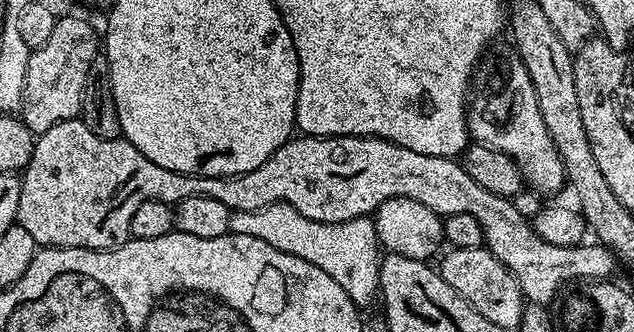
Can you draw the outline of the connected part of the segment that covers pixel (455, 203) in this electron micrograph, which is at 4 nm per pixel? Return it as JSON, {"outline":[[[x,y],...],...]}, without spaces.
{"outline":[[[79,117],[54,124],[36,138],[30,164],[23,170],[20,178],[20,195],[16,220],[19,226],[26,228],[34,236],[37,247],[65,246],[83,250],[112,250],[129,241],[130,216],[142,204],[150,200],[162,200],[175,204],[186,200],[186,196],[211,196],[222,200],[226,208],[242,211],[257,210],[266,204],[285,202],[292,208],[298,208],[302,216],[319,222],[345,222],[365,216],[375,215],[376,210],[391,198],[409,198],[426,204],[435,214],[447,216],[466,212],[478,220],[484,233],[484,246],[512,273],[520,285],[520,293],[528,302],[541,304],[551,303],[551,298],[560,290],[563,282],[575,280],[608,280],[613,277],[612,269],[618,266],[618,259],[611,250],[599,244],[581,244],[578,246],[559,246],[546,244],[542,236],[532,226],[529,218],[522,216],[514,208],[511,198],[503,198],[494,192],[486,192],[482,184],[470,180],[463,165],[456,158],[442,156],[422,156],[422,152],[410,152],[398,144],[388,142],[385,138],[366,138],[363,136],[337,136],[334,138],[314,138],[311,136],[293,136],[289,138],[266,164],[254,168],[254,172],[242,172],[229,178],[197,178],[195,174],[170,172],[154,160],[146,160],[134,144],[123,137],[103,138],[94,136],[90,128]]]}

